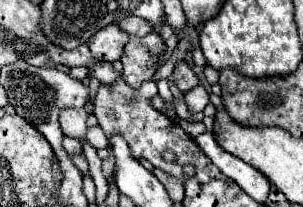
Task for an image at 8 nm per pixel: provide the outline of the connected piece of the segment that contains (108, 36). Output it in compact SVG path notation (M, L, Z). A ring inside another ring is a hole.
M107 24L89 40L89 48L95 58L115 62L121 58L123 46L127 44L127 40L129 40L129 34L125 30L119 30L117 24Z

